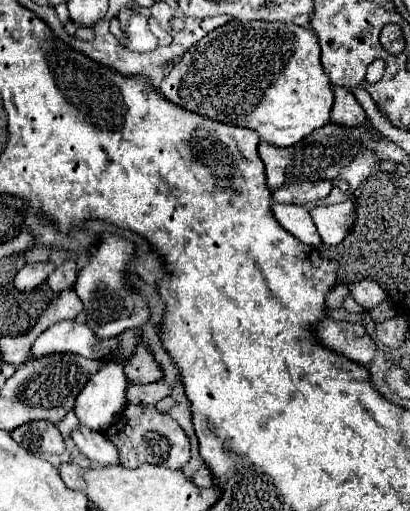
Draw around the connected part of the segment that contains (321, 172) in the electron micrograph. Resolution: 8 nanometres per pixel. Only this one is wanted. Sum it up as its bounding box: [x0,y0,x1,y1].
[259,124,361,188]

